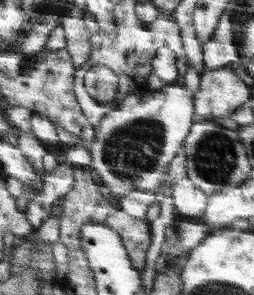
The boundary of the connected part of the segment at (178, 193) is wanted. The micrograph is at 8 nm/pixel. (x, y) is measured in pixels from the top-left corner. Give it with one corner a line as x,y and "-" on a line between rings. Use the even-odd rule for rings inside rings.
188,178
175,181
171,187
177,217
201,219
207,209
208,196

